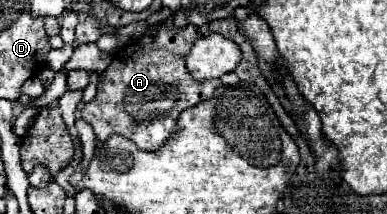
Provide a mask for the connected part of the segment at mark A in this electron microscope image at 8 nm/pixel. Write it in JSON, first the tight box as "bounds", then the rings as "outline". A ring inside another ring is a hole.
{"bounds":[81,19,223,151],"outline":[[[167,19],[153,37],[143,35],[139,39],[137,51],[141,55],[133,55],[133,45],[129,45],[123,53],[113,57],[111,65],[103,73],[95,99],[81,109],[83,119],[93,127],[101,143],[107,141],[109,135],[117,133],[131,139],[143,151],[157,151],[175,131],[175,123],[185,109],[213,97],[215,89],[223,85],[221,79],[195,81],[185,67],[185,55],[199,37],[197,27],[187,25],[177,29]]]}

